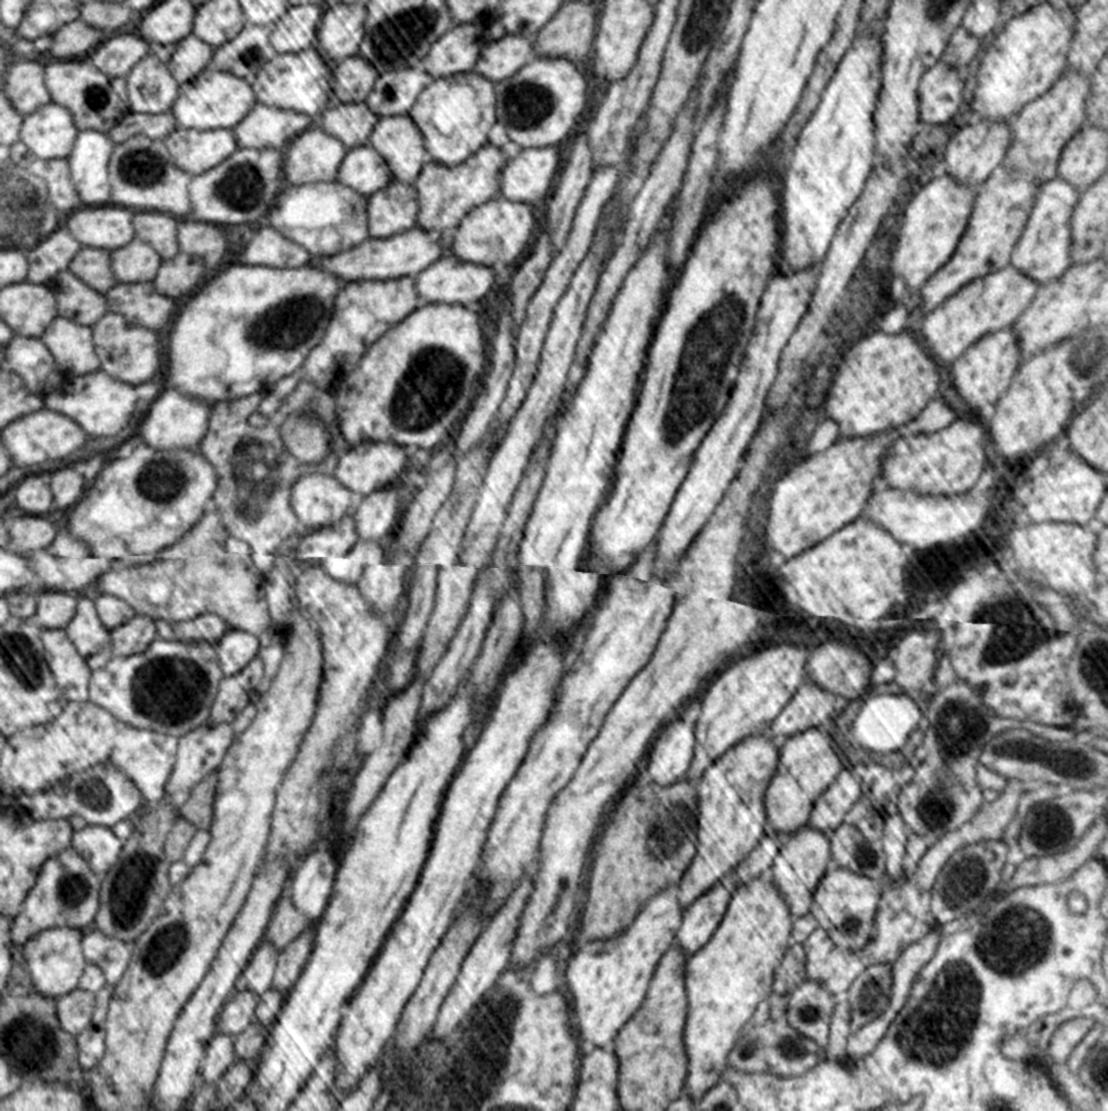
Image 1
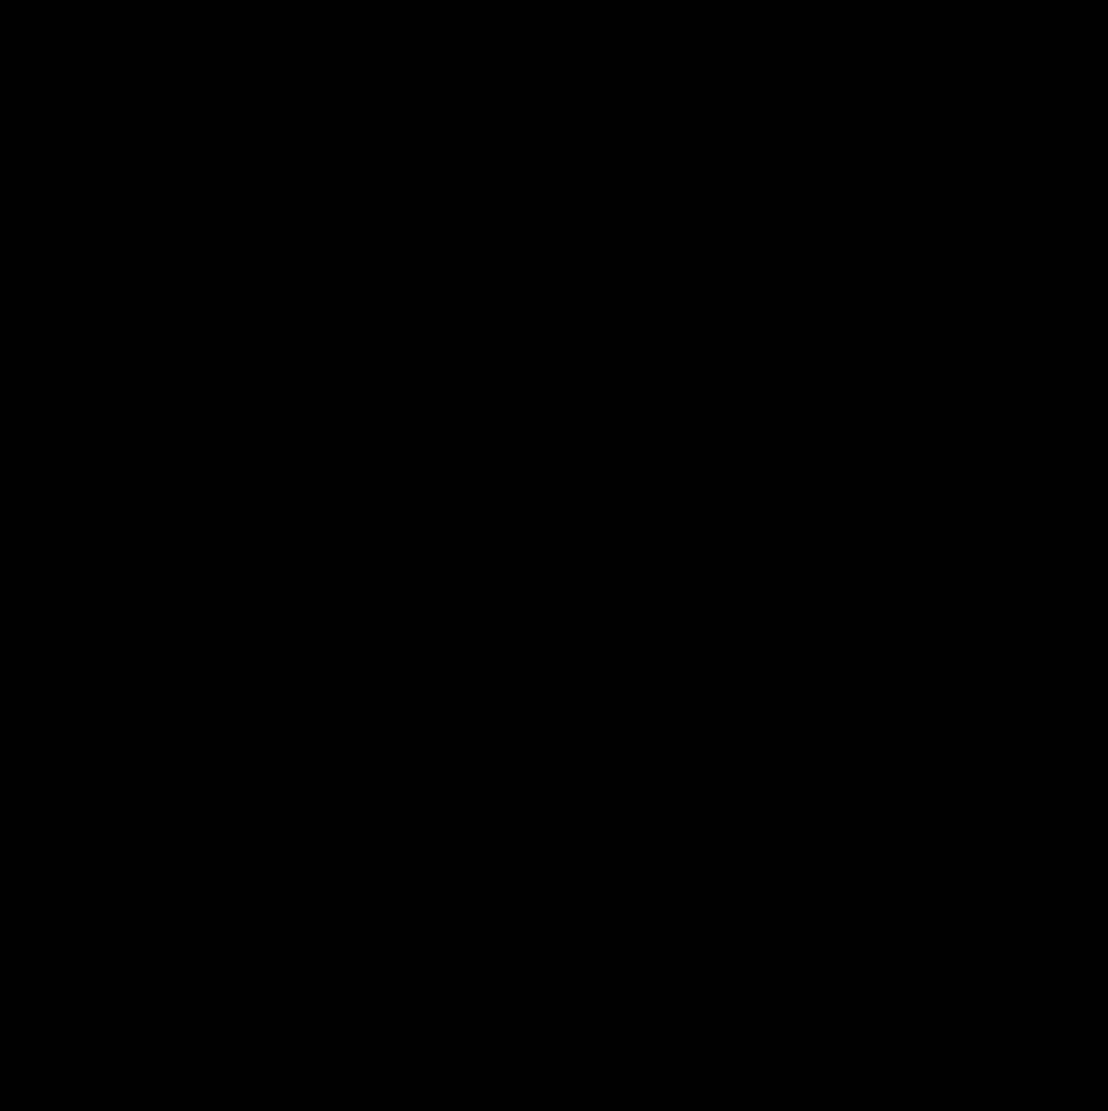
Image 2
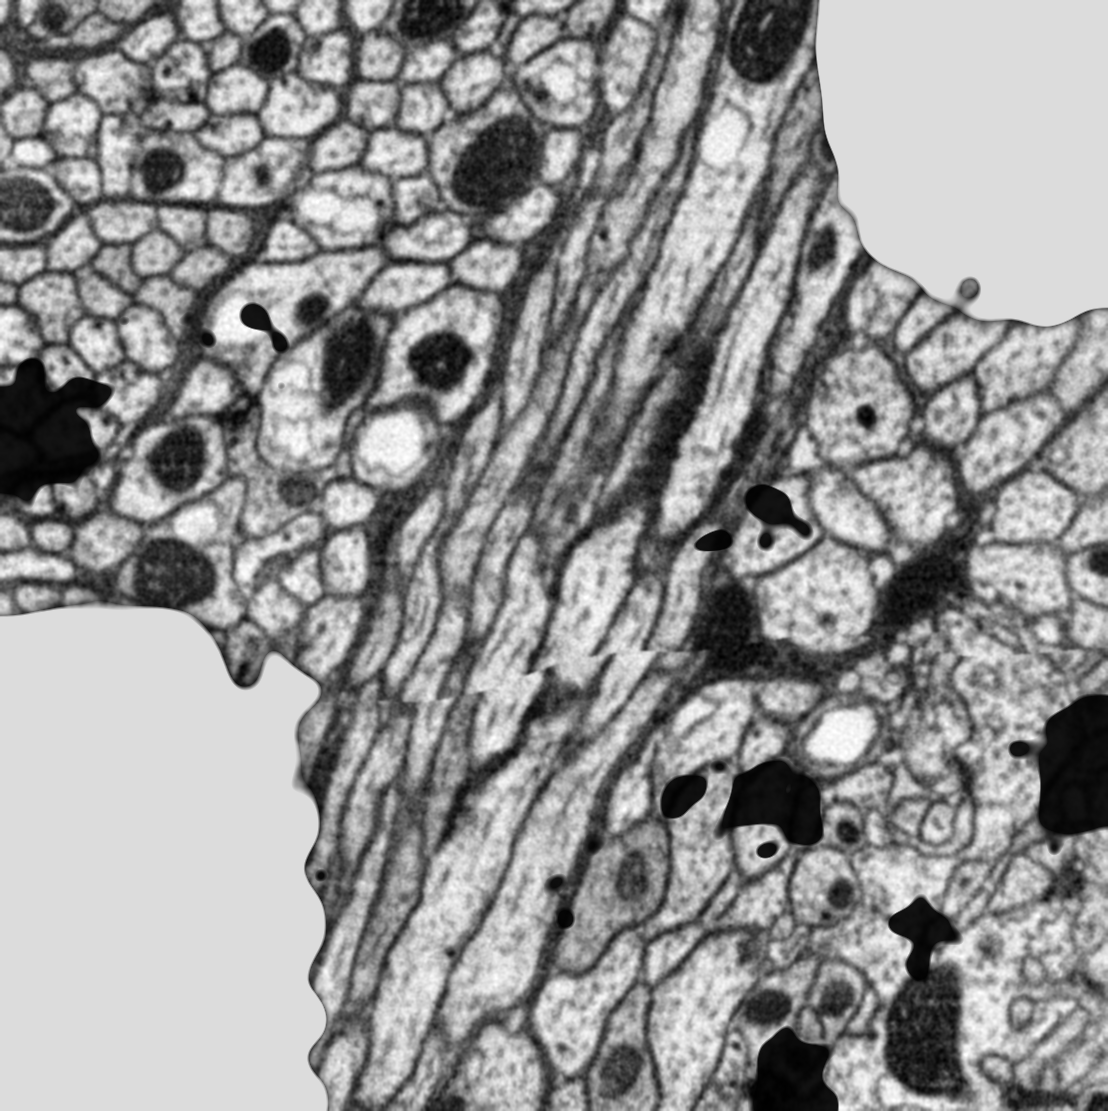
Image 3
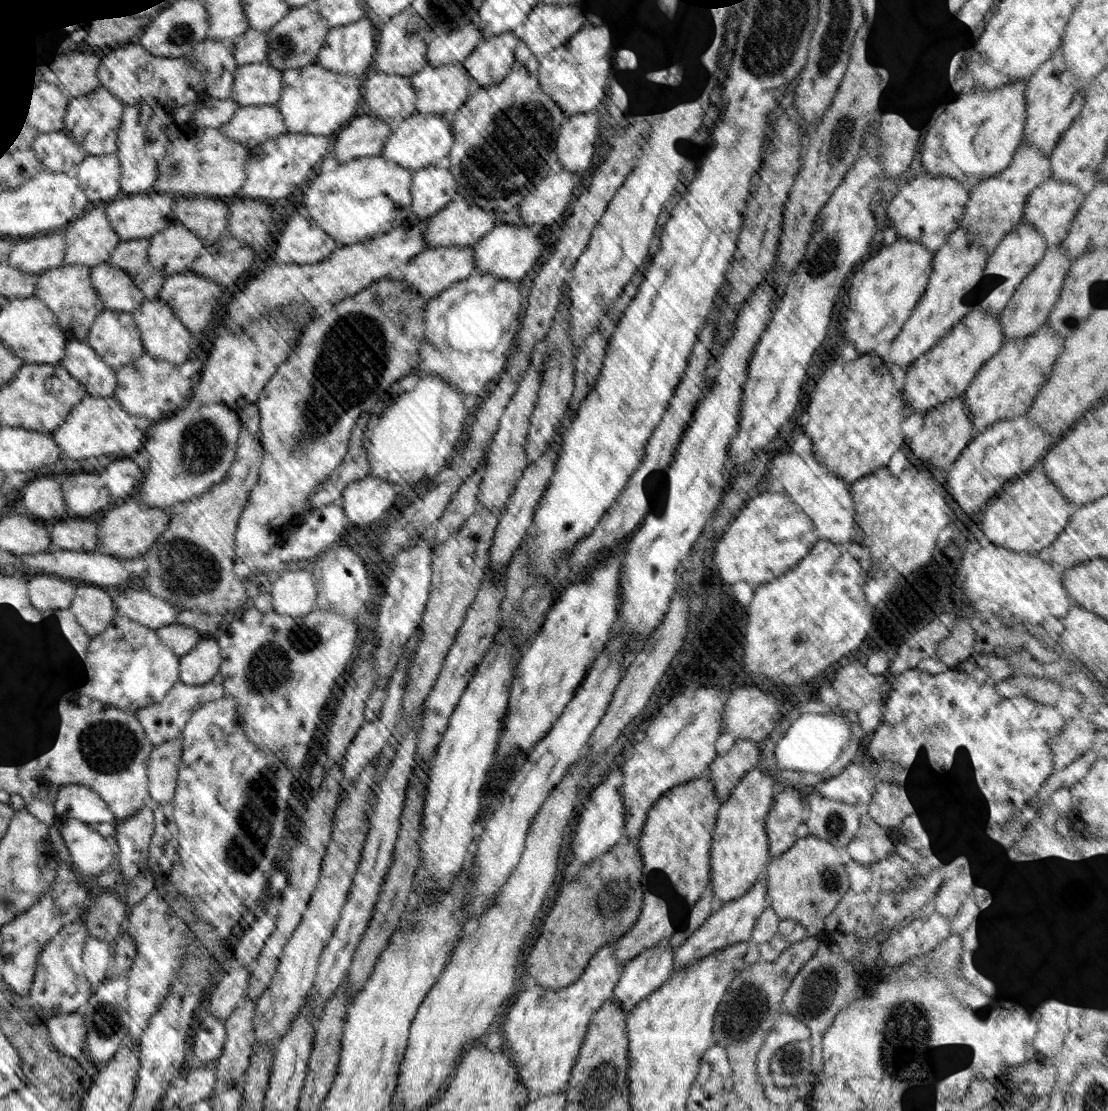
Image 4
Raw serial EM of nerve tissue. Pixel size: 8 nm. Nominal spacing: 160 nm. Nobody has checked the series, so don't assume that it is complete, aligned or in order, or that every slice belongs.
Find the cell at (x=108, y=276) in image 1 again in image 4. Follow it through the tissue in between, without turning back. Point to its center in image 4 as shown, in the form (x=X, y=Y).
(x=132, y=256)

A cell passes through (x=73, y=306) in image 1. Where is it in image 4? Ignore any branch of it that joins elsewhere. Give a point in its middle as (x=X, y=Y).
(x=118, y=292)

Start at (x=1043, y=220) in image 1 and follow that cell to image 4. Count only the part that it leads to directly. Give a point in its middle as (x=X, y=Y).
(x=1018, y=254)

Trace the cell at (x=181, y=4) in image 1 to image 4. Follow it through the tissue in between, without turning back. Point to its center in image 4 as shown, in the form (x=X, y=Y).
(x=227, y=24)

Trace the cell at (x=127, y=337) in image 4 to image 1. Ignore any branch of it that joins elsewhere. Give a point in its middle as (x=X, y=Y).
(x=72, y=343)

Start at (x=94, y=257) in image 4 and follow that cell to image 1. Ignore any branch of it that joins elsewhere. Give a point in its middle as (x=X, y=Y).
(x=56, y=254)

